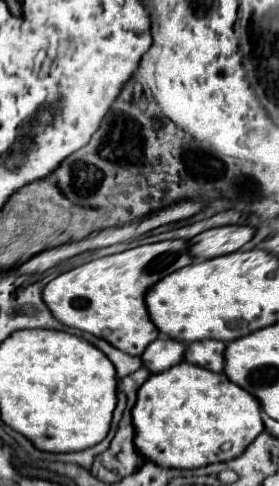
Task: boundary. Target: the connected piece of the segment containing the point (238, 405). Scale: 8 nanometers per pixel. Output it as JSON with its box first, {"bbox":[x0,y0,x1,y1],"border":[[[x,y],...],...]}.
{"bbox":[131,362,263,470],"border":[[[181,362],[159,374],[151,374],[137,392],[131,418],[133,426],[137,426],[137,450],[145,454],[145,462],[157,462],[157,466],[169,466],[177,470],[193,470],[233,460],[263,432],[261,406],[257,398],[229,382],[223,374],[213,374],[189,362]]]}

